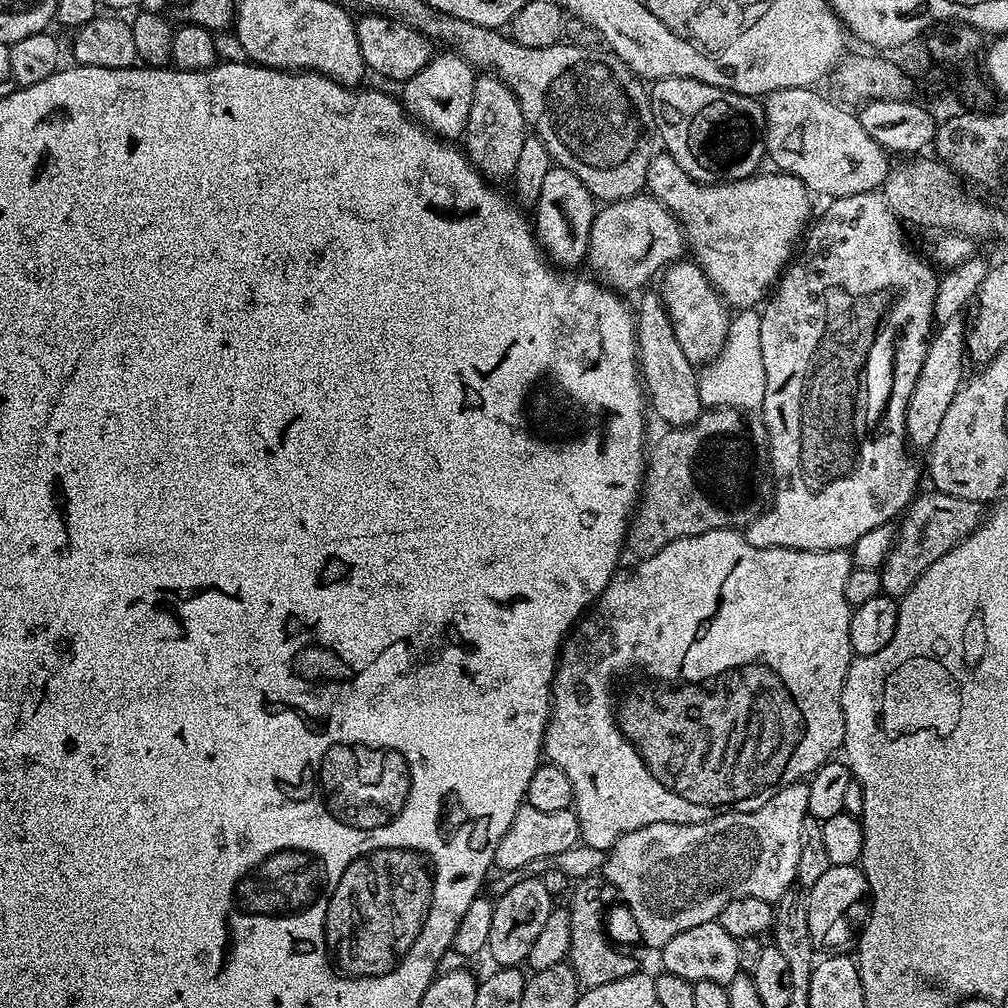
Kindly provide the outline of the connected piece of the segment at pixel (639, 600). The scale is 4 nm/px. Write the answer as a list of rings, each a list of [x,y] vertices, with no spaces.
[[[719,528],[718,530],[710,530],[706,534],[678,538],[667,544],[662,550],[658,550],[658,554],[643,557],[637,564],[640,564],[637,568],[632,568],[629,572],[621,571],[613,576],[611,582],[606,586],[606,590],[597,598],[590,611],[581,616],[576,621],[572,631],[568,633],[560,650],[556,674],[552,678],[550,711],[548,725],[544,731],[544,747],[542,749],[543,755],[550,763],[558,766],[558,770],[562,770],[562,774],[566,774],[566,778],[570,778],[572,802],[580,823],[581,841],[589,844],[594,850],[602,850],[605,853],[611,850],[618,842],[618,838],[622,838],[627,832],[633,832],[642,826],[650,826],[654,822],[701,824],[727,812],[753,812],[766,806],[766,802],[770,802],[770,798],[774,798],[774,794],[778,794],[780,788],[784,788],[787,784],[801,783],[805,778],[811,777],[813,772],[817,772],[822,765],[828,763],[841,751],[844,742],[844,711],[840,705],[840,695],[842,694],[842,686],[846,682],[846,674],[854,659],[854,653],[850,646],[850,622],[852,621],[853,609],[849,608],[844,597],[846,578],[854,565],[851,555],[847,551],[807,552],[797,548],[759,548],[758,546],[750,546],[743,531],[735,528]]]

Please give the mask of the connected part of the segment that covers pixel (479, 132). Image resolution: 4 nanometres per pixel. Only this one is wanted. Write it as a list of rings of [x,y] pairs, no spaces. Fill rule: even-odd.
[[[477,75],[474,98],[470,102],[470,118],[464,127],[462,148],[468,161],[479,170],[481,176],[489,182],[511,178],[514,166],[518,166],[522,142],[526,142],[529,134],[522,106],[518,106],[518,98],[513,92],[497,76]]]

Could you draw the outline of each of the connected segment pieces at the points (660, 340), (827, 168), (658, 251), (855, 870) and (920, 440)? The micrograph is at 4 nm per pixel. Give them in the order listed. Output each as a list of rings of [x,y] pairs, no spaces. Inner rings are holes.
[[[643,291],[636,305],[637,359],[649,407],[669,427],[692,424],[704,410],[700,398],[697,367],[690,362],[674,335],[664,302],[657,291]]]
[[[815,87],[787,88],[774,90],[763,97],[764,106],[764,150],[777,164],[781,173],[796,176],[808,188],[809,193],[817,196],[849,196],[850,194],[866,194],[883,189],[884,180],[889,174],[889,153],[884,151],[878,142],[866,130],[862,130],[862,122],[855,111],[847,112],[843,103],[835,104],[827,100]]]
[[[651,194],[605,203],[596,213],[588,239],[587,263],[605,285],[621,294],[639,293],[652,275],[681,259],[686,239],[678,221]]]
[[[837,864],[826,870],[826,874],[822,874],[822,878],[818,878],[818,882],[814,882],[814,886],[807,889],[808,909],[810,910],[810,938],[817,946],[817,949],[823,950],[844,950],[848,943],[853,943],[854,937],[857,935],[858,929],[863,925],[866,919],[866,901],[869,899],[868,879],[864,876],[863,867],[855,864],[847,864],[846,866],[838,866]]]
[[[959,319],[946,320],[939,325],[938,331],[933,335],[926,358],[922,362],[922,370],[916,379],[914,390],[908,399],[908,413],[906,414],[906,437],[913,449],[931,448],[934,438],[938,434],[938,426],[942,426],[942,418],[946,418],[946,410],[960,389],[962,375],[960,367],[966,363],[965,335],[966,328],[960,325]]]

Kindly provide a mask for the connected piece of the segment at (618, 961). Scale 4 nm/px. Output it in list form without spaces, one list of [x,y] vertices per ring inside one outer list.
[[[600,874],[588,876],[583,882],[577,883],[567,897],[566,907],[570,914],[570,948],[567,963],[572,965],[581,989],[607,986],[609,982],[618,982],[618,978],[626,978],[638,970],[635,958],[619,952],[604,933],[604,911],[607,910],[608,903],[616,899],[615,888]]]

